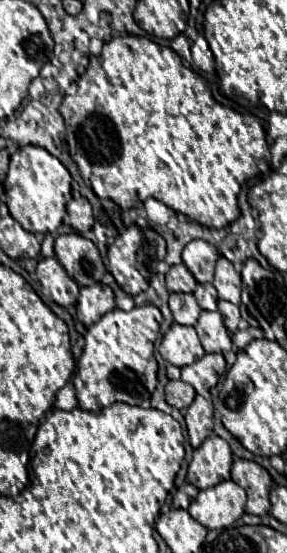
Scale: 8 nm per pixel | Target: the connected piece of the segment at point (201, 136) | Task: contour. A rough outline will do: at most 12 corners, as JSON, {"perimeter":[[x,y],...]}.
{"perimeter":[[125,35],[59,107],[101,199],[209,229],[269,173],[261,121]]}

